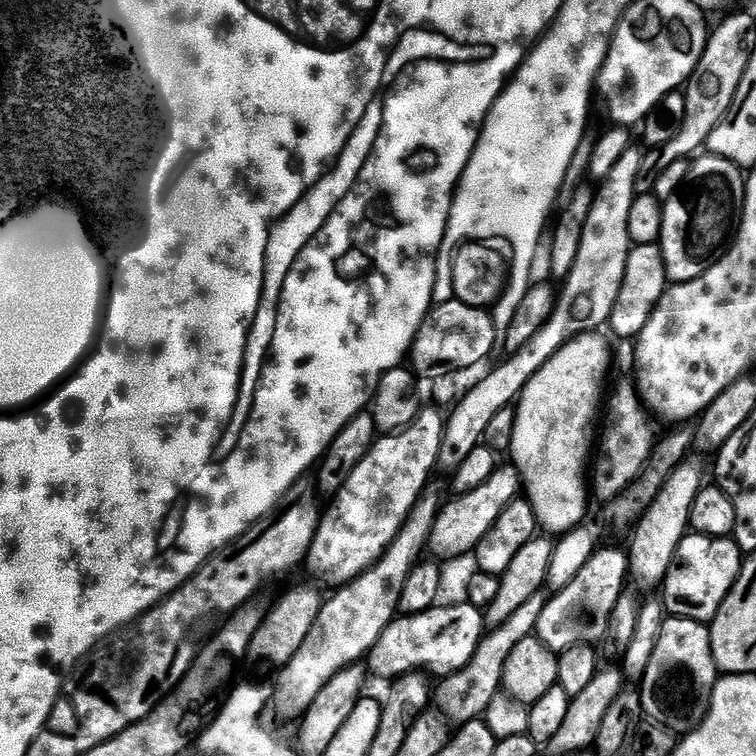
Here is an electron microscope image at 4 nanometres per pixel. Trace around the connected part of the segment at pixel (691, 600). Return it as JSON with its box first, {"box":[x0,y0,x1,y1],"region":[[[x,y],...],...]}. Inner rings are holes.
{"box":[663,534,742,621],"region":[[[688,534],[676,547],[672,564],[663,577],[663,611],[669,617],[681,620],[715,621],[721,615],[726,601],[732,595],[736,579],[740,577],[742,555],[732,538],[717,538]]]}

